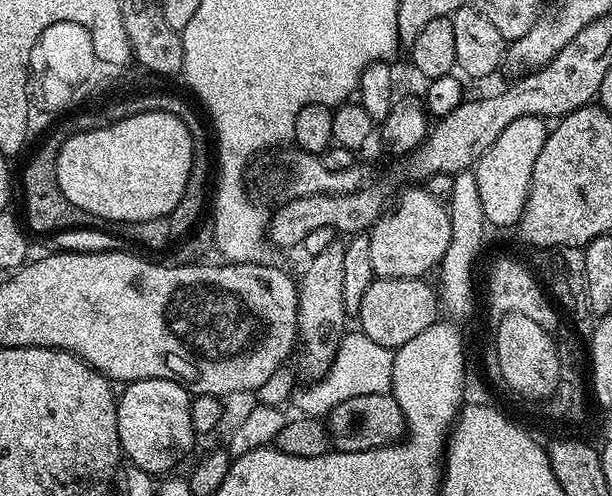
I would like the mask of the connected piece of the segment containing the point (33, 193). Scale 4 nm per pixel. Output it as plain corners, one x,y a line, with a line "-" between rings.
136,93
129,101
116,101
113,105
100,105
97,109
83,109
76,111
81,111
81,113
73,112
71,115
65,116
59,122
59,125
61,124
60,129
53,128
43,138
43,141
45,140
44,146
29,159
28,166
24,169
24,213
22,212
22,217
26,222
27,228
33,234
35,234
34,232
64,233
67,229
105,228
105,221
100,217
90,215
90,211
82,211
82,207
74,207
74,203
70,203
70,199
66,199
66,195
62,195
62,187
58,187
58,171
56,170
58,151
62,147
62,143
71,134
101,129
107,125
118,123
122,119
129,117
129,115
142,115
150,111
162,111
163,113
174,115
178,119
182,119
182,123
186,123
186,131
190,131
193,150
200,151
200,149
206,148
207,145
209,148
210,145
210,133
202,120
201,114
199,112
196,114
182,98
171,97
168,93

